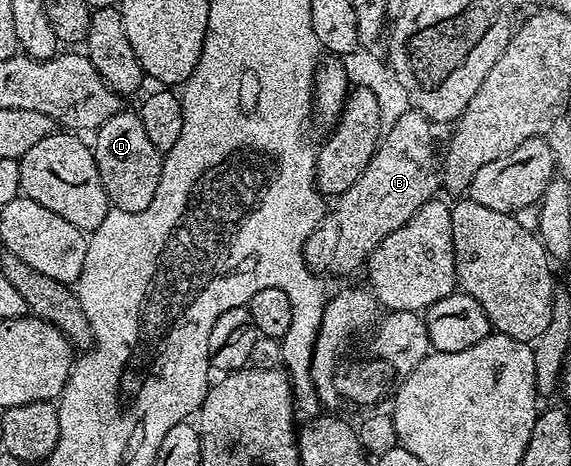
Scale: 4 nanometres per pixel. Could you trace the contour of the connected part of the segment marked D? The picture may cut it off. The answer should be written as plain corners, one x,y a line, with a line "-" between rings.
134,111
115,114
95,132
94,139
93,155
109,204
117,212
127,215
148,208
150,202
154,201
158,183
161,181
163,154
151,144
139,114

